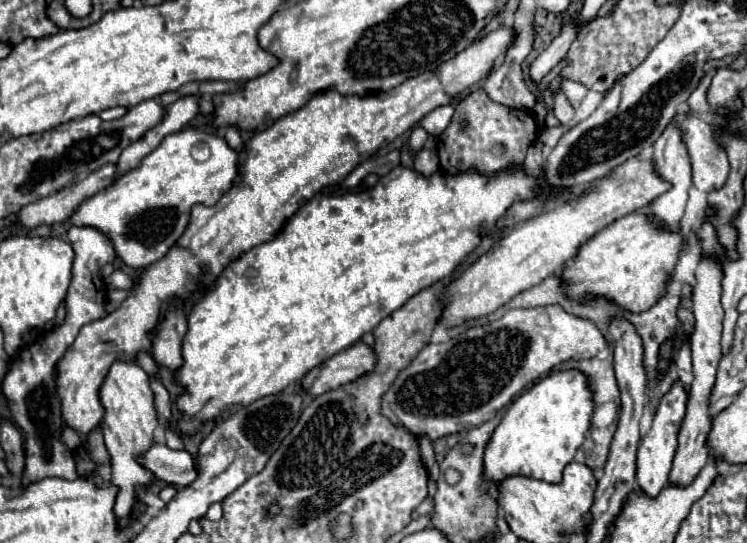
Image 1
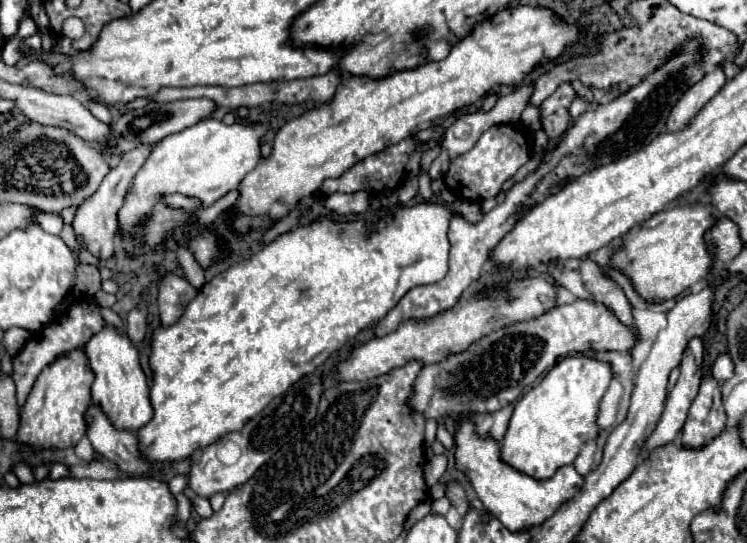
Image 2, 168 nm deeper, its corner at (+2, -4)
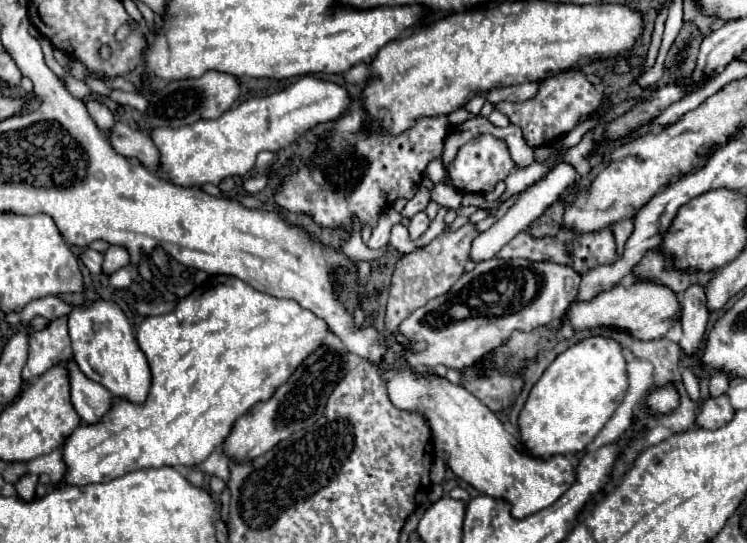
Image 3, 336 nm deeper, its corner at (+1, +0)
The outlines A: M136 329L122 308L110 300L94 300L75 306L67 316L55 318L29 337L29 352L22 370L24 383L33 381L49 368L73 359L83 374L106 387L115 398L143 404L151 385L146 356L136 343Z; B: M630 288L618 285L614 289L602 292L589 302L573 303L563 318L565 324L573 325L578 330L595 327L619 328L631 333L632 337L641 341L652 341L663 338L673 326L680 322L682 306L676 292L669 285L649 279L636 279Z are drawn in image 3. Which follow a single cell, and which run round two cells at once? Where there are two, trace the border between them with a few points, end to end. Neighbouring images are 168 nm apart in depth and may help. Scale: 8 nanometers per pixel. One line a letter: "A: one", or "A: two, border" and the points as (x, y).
A: two, border (67, 316), (66, 326), (73, 358)
B: one

